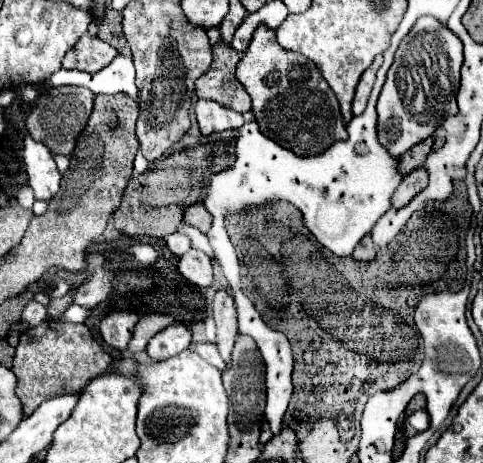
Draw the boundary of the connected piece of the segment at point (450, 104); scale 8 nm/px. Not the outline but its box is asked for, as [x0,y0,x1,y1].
[378,18,462,156]

